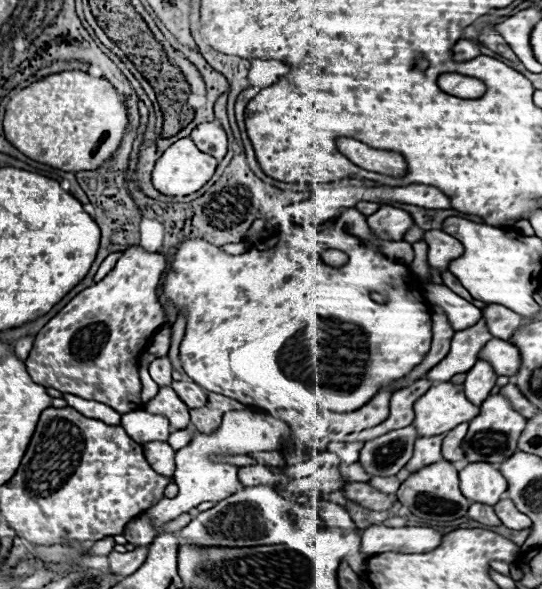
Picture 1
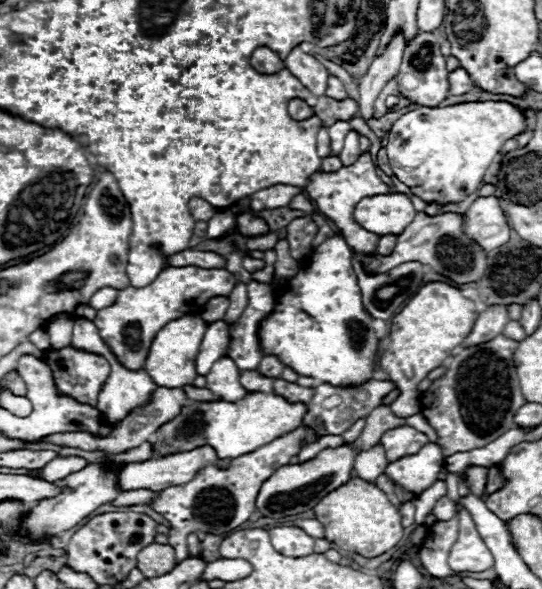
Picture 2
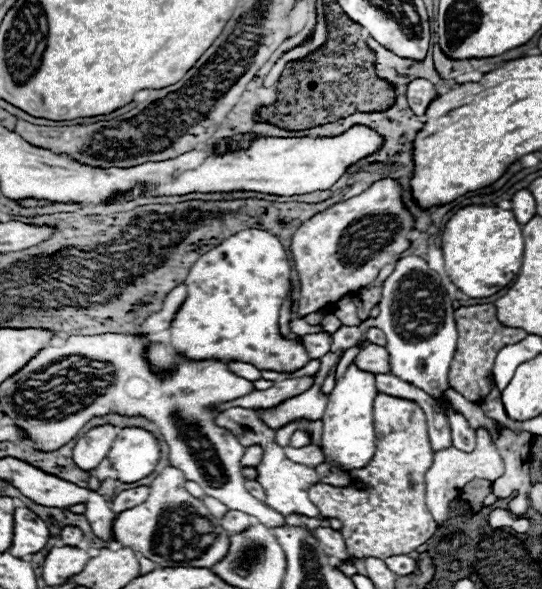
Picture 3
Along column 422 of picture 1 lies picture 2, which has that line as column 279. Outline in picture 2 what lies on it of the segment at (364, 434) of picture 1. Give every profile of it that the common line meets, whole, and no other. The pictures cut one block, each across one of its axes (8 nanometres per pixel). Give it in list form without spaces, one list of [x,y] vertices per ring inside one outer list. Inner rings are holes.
[[[282,378],[274,380],[274,394],[282,394],[284,398],[288,398],[290,402],[310,402],[310,398],[314,396],[314,388],[304,388],[296,382],[286,382]]]

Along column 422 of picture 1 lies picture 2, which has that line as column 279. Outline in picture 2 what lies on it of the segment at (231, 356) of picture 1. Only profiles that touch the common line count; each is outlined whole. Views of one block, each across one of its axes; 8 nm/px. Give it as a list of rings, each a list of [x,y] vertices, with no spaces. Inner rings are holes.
[[[342,234],[324,240],[312,252],[312,266],[302,268],[292,284],[284,286],[282,294],[276,296],[274,312],[260,326],[260,342],[266,354],[278,356],[278,360],[282,360],[286,366],[302,376],[310,376],[332,386],[358,386],[368,382],[374,374],[374,358],[378,350],[372,316],[362,306],[362,294],[350,260],[352,250],[348,248]]]

